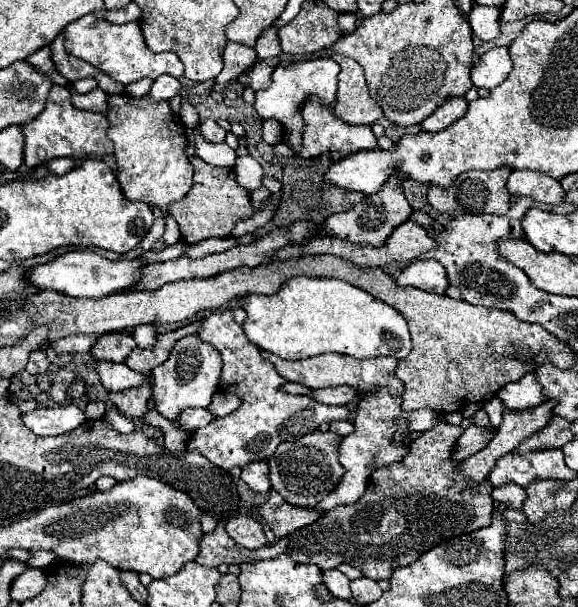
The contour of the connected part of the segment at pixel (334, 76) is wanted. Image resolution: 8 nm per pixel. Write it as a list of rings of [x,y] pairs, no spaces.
[[[330,57],[297,61],[289,67],[278,66],[272,75],[272,85],[260,93],[256,93],[254,109],[262,119],[276,119],[284,125],[284,141],[290,149],[300,149],[300,135],[302,135],[302,117],[300,107],[310,95],[318,95],[324,105],[332,105],[338,90],[338,73],[340,66]]]

